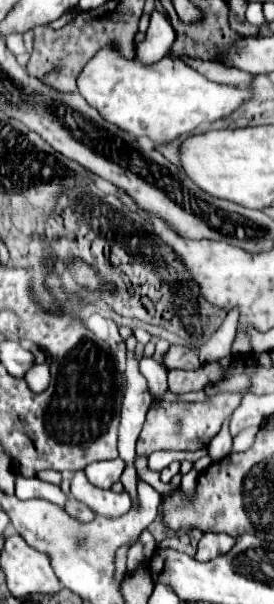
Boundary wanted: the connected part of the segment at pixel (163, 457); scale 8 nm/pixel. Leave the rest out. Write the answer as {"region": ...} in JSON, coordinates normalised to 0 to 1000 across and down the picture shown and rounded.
{"region":[[[566,747],[544,753],[544,773],[566,776],[566,780],[588,780],[602,776],[617,767],[631,763],[668,763],[668,760],[690,760],[697,767],[712,767],[719,760],[734,760],[755,747]]]}

